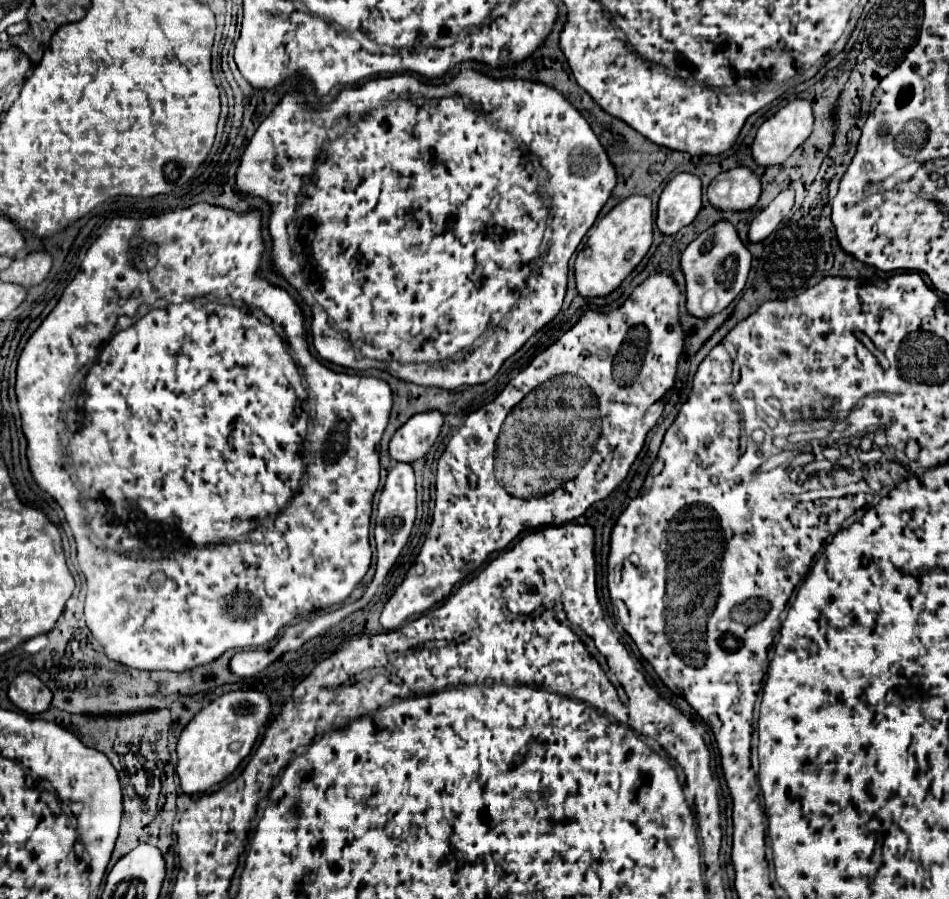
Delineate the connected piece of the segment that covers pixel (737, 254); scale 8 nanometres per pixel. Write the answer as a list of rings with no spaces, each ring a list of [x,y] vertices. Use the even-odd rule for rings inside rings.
[[[722,219],[700,233],[682,253],[682,271],[686,279],[686,309],[694,317],[710,317],[730,305],[730,301],[744,289],[750,271],[752,253],[738,237],[736,227]]]

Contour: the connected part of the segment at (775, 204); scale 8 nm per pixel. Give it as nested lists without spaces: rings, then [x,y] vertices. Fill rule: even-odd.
[[[788,187],[780,191],[776,199],[754,217],[754,221],[750,223],[750,231],[748,231],[750,241],[754,243],[764,241],[790,215],[792,205],[794,205],[794,191]]]

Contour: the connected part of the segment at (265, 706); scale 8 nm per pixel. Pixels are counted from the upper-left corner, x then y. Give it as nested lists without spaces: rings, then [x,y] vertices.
[[[230,691],[206,705],[182,731],[178,739],[178,767],[180,785],[184,793],[200,793],[224,781],[244,757],[252,751],[260,729],[270,719],[270,699],[260,691]]]

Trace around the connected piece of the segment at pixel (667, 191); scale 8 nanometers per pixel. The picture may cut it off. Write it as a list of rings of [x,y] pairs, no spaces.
[[[678,173],[674,179],[668,181],[664,187],[660,199],[658,199],[658,213],[656,213],[656,225],[664,235],[678,233],[684,225],[692,223],[702,207],[702,181],[694,173]]]

